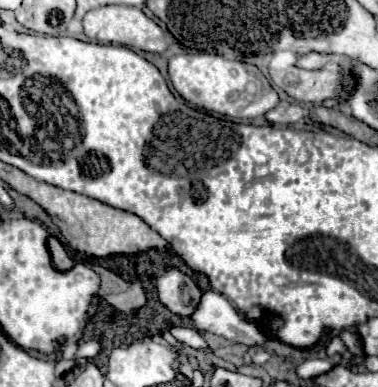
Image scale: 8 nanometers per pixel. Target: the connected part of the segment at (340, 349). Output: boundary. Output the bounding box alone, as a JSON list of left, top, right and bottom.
[327,336,347,358]

